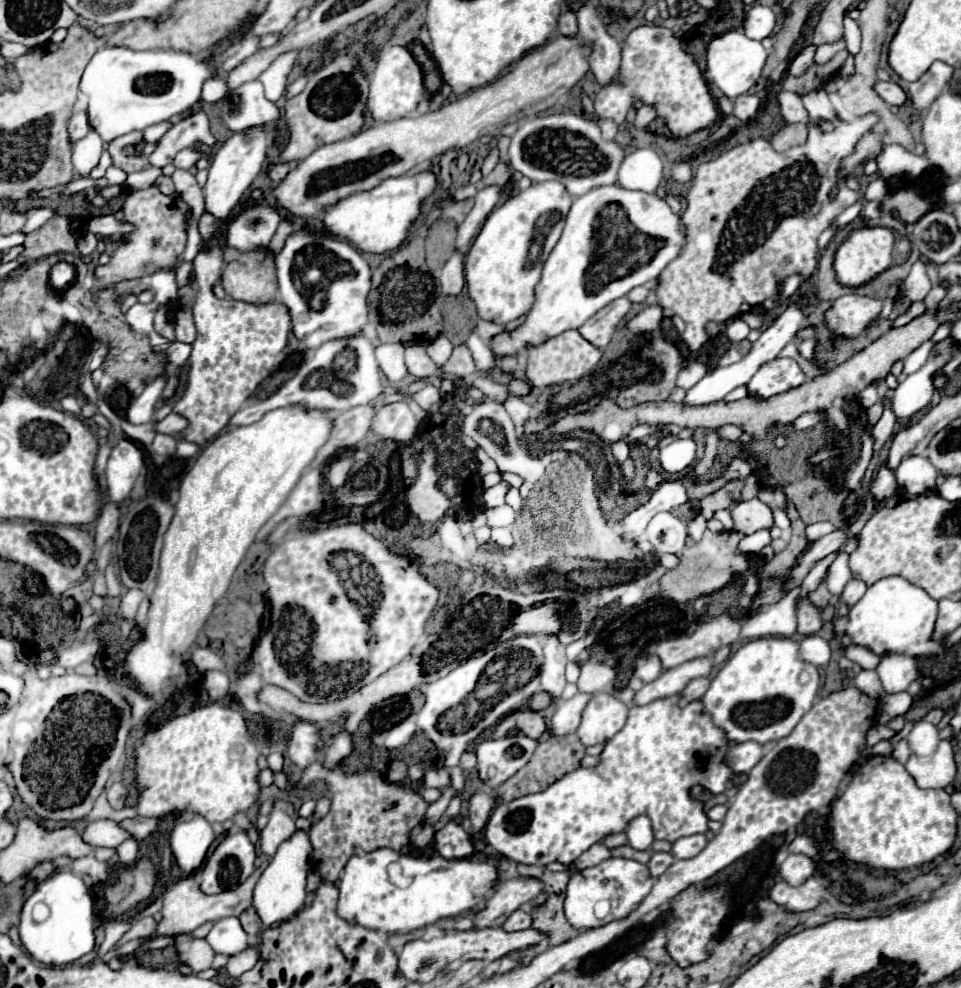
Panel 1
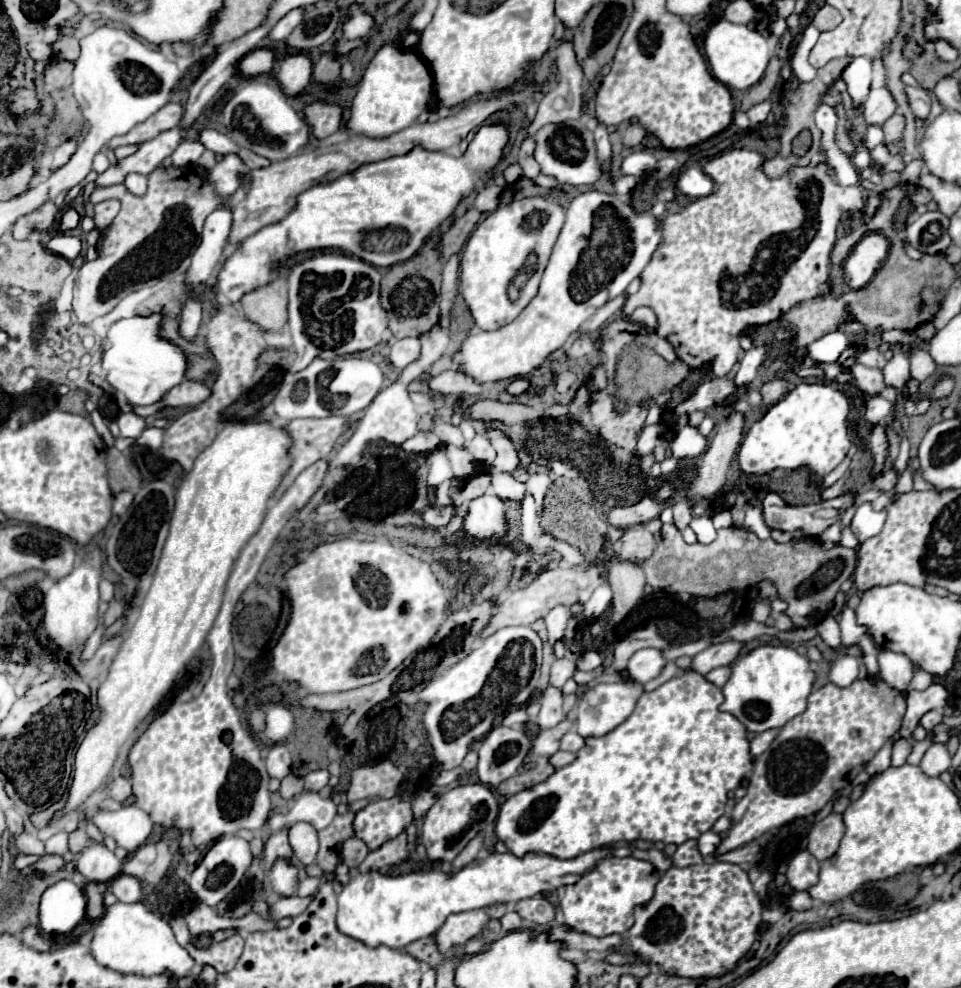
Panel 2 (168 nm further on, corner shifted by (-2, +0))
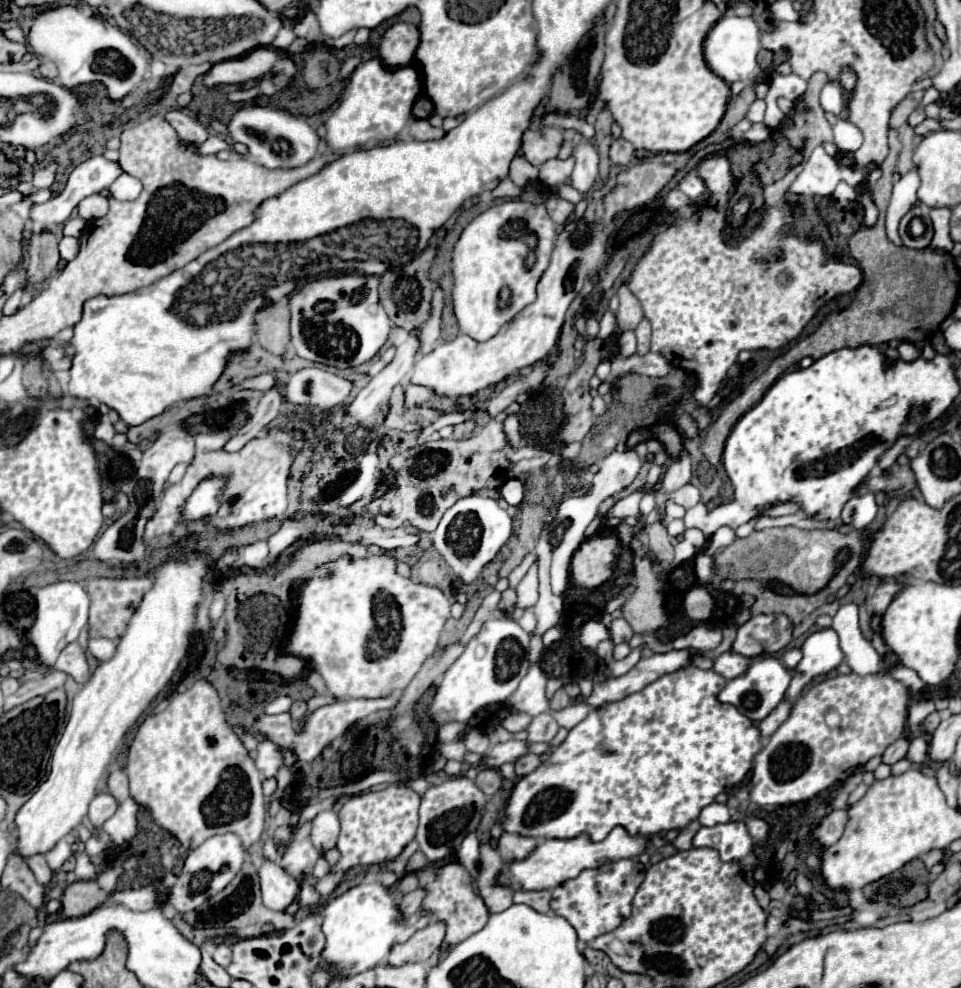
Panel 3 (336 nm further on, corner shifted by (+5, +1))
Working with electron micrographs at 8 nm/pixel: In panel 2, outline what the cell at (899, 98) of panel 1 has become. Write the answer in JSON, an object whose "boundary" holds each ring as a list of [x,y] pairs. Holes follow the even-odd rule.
{"boundary":[[[906,86],[904,88],[906,98],[908,98],[908,106],[910,110],[918,116],[918,118],[926,118],[930,112],[930,96],[926,94],[926,90],[922,90],[920,86]]]}

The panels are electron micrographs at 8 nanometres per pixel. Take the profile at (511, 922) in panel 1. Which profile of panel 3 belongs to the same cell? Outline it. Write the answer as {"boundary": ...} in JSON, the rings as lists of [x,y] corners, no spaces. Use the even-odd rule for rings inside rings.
{"boundary":[[[515,889],[513,895],[515,903],[525,903],[529,907],[533,907],[535,911],[541,913],[549,913],[549,901],[551,901],[551,891],[543,889],[543,891],[525,891],[525,889]]]}

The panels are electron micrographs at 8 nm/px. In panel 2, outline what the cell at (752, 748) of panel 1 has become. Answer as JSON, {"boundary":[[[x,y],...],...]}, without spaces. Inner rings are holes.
{"boundary":[[[762,732],[760,736],[754,736],[752,742],[750,742],[750,754],[754,758],[760,756],[770,746],[770,742],[774,740],[774,736],[776,736],[776,732]]]}

